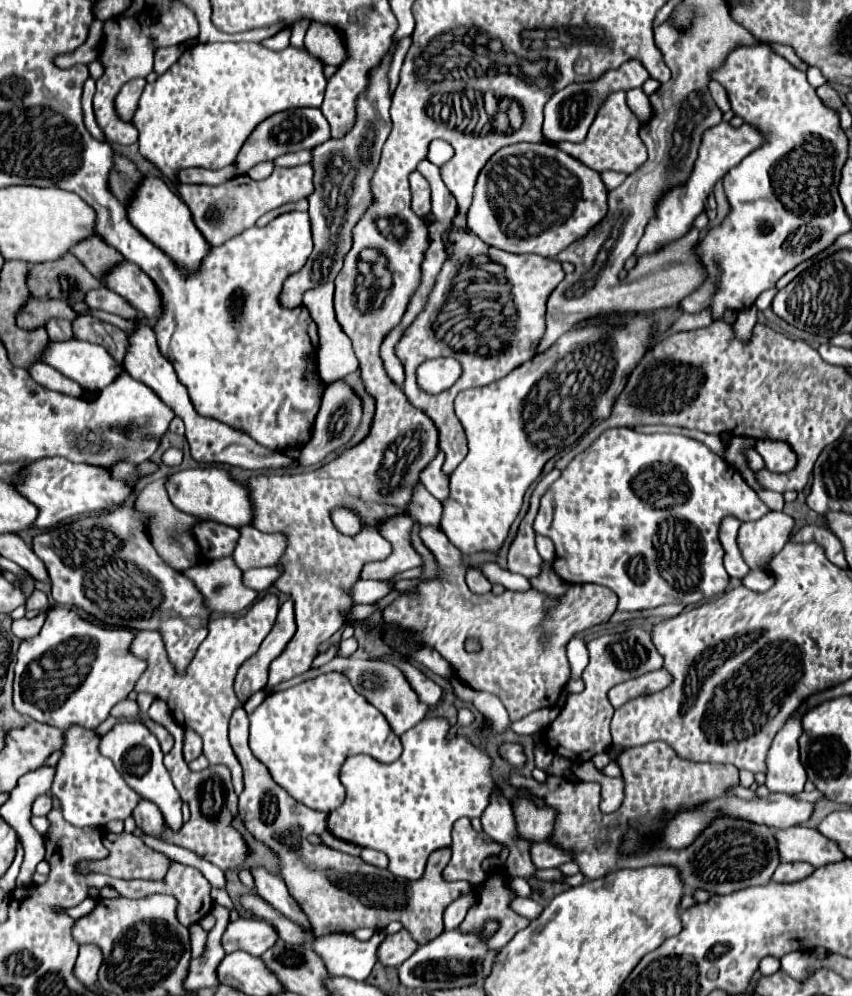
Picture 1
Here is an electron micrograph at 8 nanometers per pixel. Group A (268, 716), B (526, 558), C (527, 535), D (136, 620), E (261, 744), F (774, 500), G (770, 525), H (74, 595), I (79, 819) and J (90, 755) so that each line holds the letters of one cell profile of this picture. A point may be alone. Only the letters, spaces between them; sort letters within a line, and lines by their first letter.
A E
B C
D H
F
G
I J

